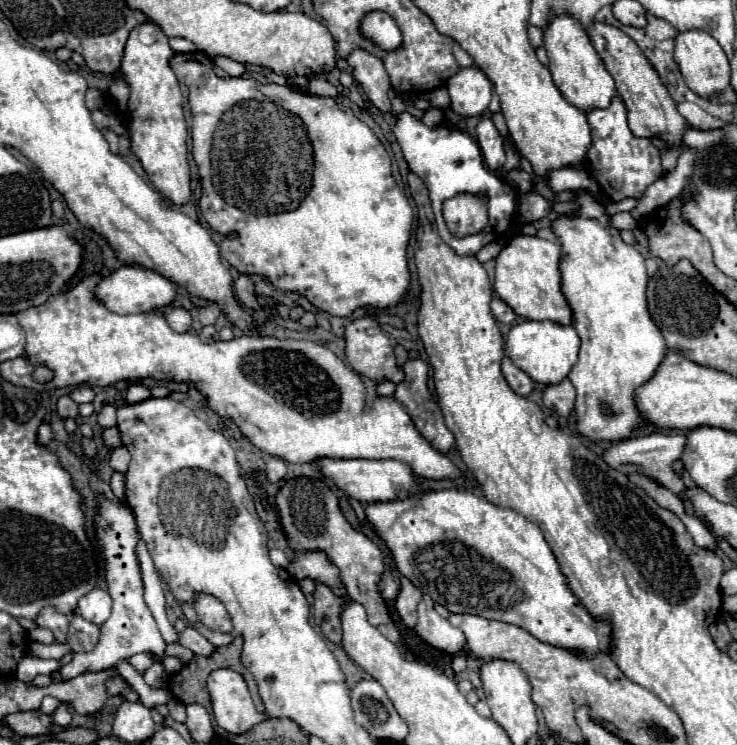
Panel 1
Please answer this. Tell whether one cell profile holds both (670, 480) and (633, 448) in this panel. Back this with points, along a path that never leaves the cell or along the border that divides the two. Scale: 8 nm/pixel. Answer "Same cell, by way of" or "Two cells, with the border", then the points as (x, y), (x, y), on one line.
Same cell, by way of (647, 463), (628, 456)

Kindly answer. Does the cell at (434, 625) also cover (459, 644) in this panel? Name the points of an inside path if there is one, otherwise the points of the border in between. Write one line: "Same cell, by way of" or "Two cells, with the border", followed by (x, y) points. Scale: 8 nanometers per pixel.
Same cell, by way of (446, 632)

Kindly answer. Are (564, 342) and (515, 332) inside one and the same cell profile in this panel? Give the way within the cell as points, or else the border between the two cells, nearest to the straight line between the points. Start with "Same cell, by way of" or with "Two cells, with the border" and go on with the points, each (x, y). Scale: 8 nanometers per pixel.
Same cell, by way of (562, 345), (538, 350), (523, 344)

